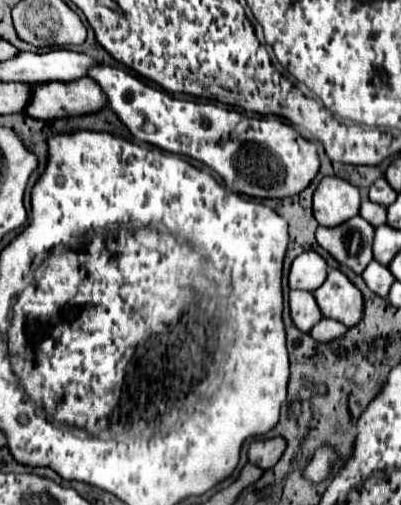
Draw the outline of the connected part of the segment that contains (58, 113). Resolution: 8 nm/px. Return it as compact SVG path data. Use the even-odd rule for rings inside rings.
M91 78L73 82L31 84L31 98L25 114L39 120L55 120L97 112L105 106L105 94Z

